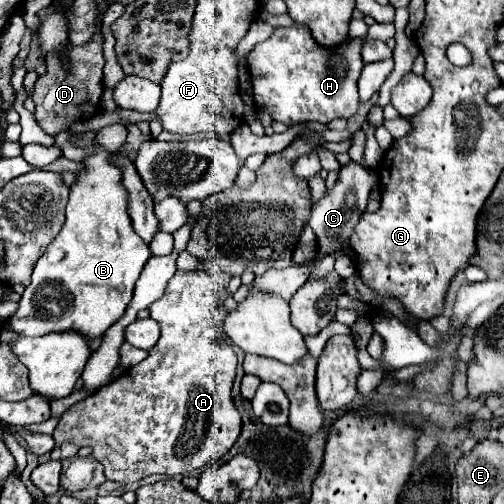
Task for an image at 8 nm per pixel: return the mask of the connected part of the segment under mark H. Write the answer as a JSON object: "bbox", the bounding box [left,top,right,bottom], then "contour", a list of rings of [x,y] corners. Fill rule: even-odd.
{"bbox":[248,24,394,126],"contour":[[[292,24],[292,26],[278,26],[274,28],[272,36],[260,44],[254,46],[254,50],[248,54],[248,74],[252,80],[252,94],[254,94],[254,104],[258,110],[264,110],[272,116],[272,120],[290,126],[304,124],[304,122],[322,122],[328,124],[334,118],[350,118],[358,110],[358,90],[356,82],[358,76],[364,68],[360,48],[364,40],[382,40],[386,42],[388,38],[394,36],[394,24],[372,24],[362,38],[348,38],[344,44],[326,48],[320,46],[312,36],[308,26],[304,24]]]}

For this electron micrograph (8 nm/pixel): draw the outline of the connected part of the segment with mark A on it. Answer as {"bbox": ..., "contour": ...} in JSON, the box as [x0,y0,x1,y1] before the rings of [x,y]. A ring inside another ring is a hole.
{"bbox":[52,270,240,484],"contour":[[[178,270],[162,298],[158,298],[154,304],[148,306],[148,312],[150,312],[150,318],[154,318],[158,324],[160,324],[160,340],[154,348],[148,350],[148,358],[142,360],[140,364],[128,368],[122,376],[118,376],[116,380],[112,380],[110,384],[102,386],[100,390],[96,390],[94,394],[90,394],[88,398],[84,398],[82,402],[70,406],[62,416],[60,416],[60,422],[52,434],[56,446],[62,446],[64,442],[70,442],[70,444],[76,444],[78,448],[82,446],[88,446],[92,448],[92,456],[104,466],[104,472],[106,472],[106,478],[108,480],[114,480],[114,482],[122,482],[122,484],[128,484],[128,482],[136,482],[136,480],[142,480],[150,474],[168,474],[168,476],[176,476],[176,474],[188,474],[192,470],[198,470],[202,468],[204,464],[208,462],[214,462],[218,458],[222,458],[236,442],[236,436],[240,436],[240,412],[236,410],[234,402],[232,402],[232,396],[230,396],[230,390],[232,390],[232,382],[234,382],[234,374],[236,374],[236,354],[232,350],[232,344],[230,340],[226,338],[224,334],[224,328],[222,324],[216,320],[216,312],[218,312],[218,286],[216,286],[216,280],[206,272],[206,270],[190,270],[190,272],[182,272]]]}

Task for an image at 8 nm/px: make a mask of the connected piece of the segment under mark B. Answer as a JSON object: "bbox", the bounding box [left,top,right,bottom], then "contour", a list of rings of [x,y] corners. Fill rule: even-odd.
{"bbox":[10,146,150,338],"contour":[[[100,146],[82,160],[82,166],[84,168],[78,172],[76,182],[70,186],[66,222],[36,262],[32,282],[26,286],[16,314],[10,318],[12,328],[16,328],[20,334],[44,336],[48,332],[74,328],[86,338],[102,336],[126,312],[126,306],[132,300],[134,284],[150,256],[150,248],[136,236],[132,228],[132,220],[128,216],[128,190],[122,184],[120,168],[112,162],[112,152]]]}

